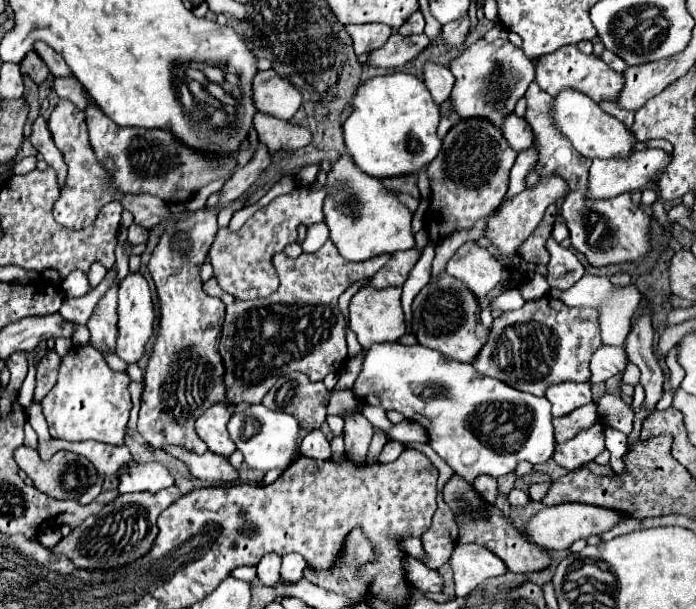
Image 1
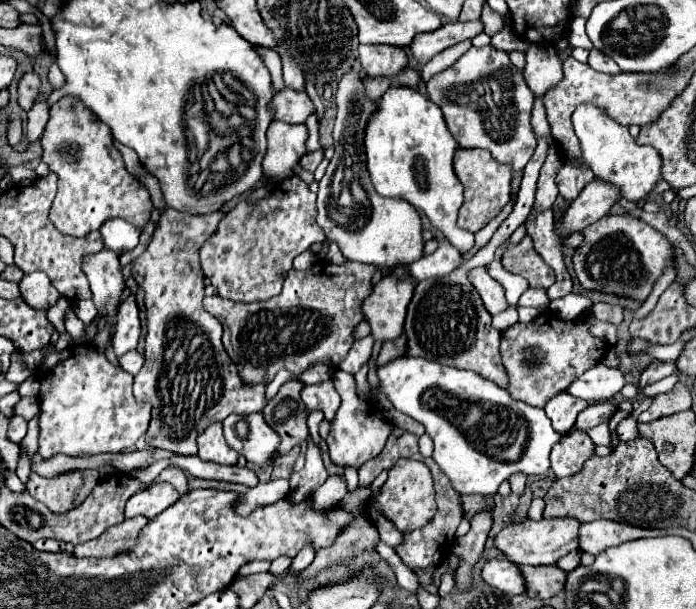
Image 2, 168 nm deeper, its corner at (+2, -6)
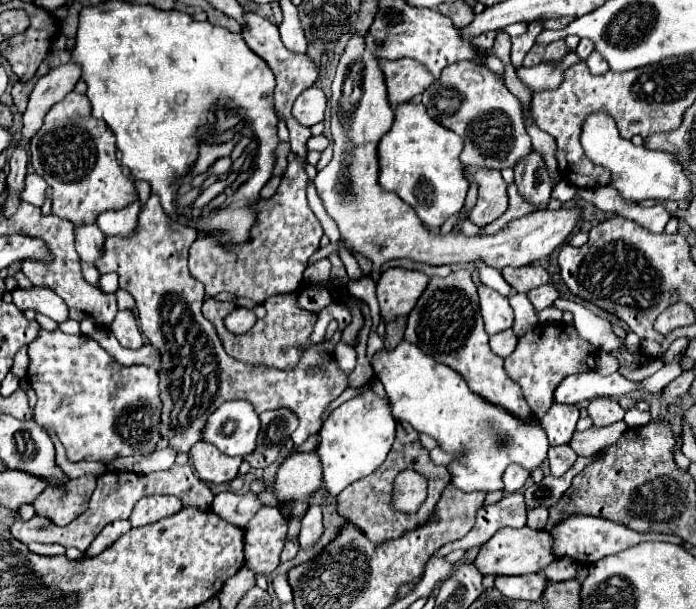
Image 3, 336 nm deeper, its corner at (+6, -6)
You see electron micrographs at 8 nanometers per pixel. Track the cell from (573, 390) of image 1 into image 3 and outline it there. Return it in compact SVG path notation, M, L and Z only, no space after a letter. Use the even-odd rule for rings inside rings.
M553 403L547 415L539 419L551 445L569 443L577 421L579 421L579 409L575 405L561 405L561 403Z

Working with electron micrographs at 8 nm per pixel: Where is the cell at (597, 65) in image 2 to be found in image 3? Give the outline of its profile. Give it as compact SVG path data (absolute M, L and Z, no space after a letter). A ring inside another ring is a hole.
M593 51L593 53L585 59L585 63L587 63L589 71L609 71L609 65L607 65L605 57L603 57L601 53L597 53L597 51Z

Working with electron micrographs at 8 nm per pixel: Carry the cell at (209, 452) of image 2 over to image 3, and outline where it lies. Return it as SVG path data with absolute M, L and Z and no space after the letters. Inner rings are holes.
M195 443L189 451L189 461L195 473L207 483L229 483L237 477L239 465L243 463L241 457L233 459L221 455L217 447L209 447L209 443Z

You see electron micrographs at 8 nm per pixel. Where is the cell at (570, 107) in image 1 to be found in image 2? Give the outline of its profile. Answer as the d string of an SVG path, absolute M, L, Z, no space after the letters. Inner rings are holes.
M589 103L579 105L573 111L571 121L581 145L581 157L593 169L595 177L617 185L623 197L629 201L639 201L647 193L651 193L653 185L661 179L661 157L657 149L649 145L637 145L627 127L615 123L613 119L609 119L609 115L605 115L605 111Z

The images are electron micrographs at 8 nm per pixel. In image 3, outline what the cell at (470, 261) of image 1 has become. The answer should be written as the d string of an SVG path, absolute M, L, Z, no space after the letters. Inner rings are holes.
M479 285L477 289L479 289L481 315L485 319L487 335L495 335L495 333L511 329L513 327L513 309L509 305L509 299L485 285Z

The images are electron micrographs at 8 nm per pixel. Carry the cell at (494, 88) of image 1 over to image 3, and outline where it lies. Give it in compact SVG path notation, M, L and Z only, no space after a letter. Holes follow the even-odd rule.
M465 61L445 67L441 79L437 79L433 87L425 89L423 105L431 119L465 141L461 155L461 163L465 167L507 169L513 167L521 155L527 155L533 149L531 137L525 131L519 99L509 93L505 83L489 71L489 67Z

